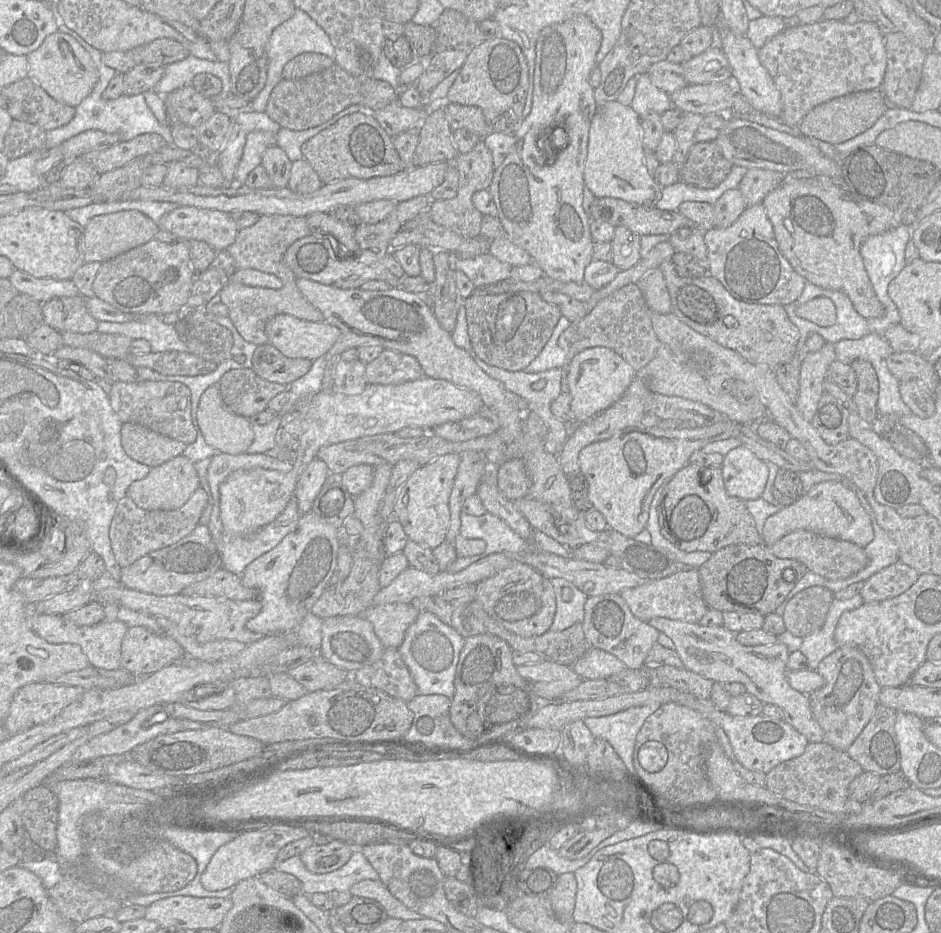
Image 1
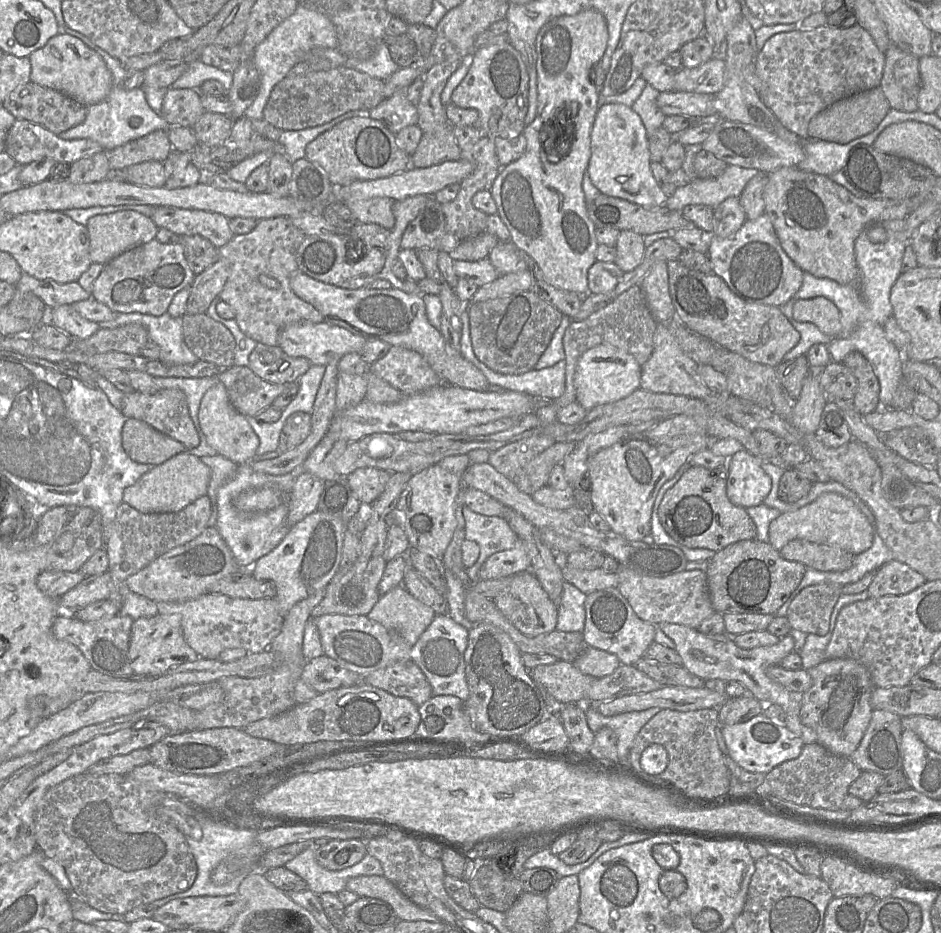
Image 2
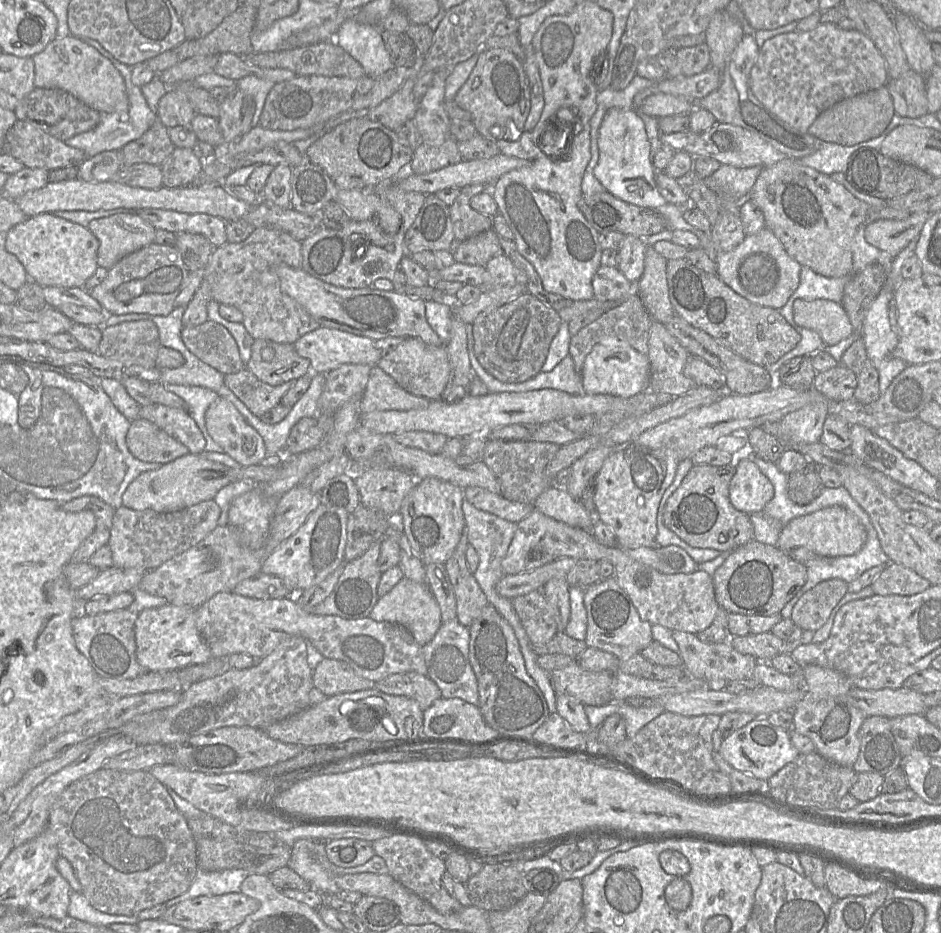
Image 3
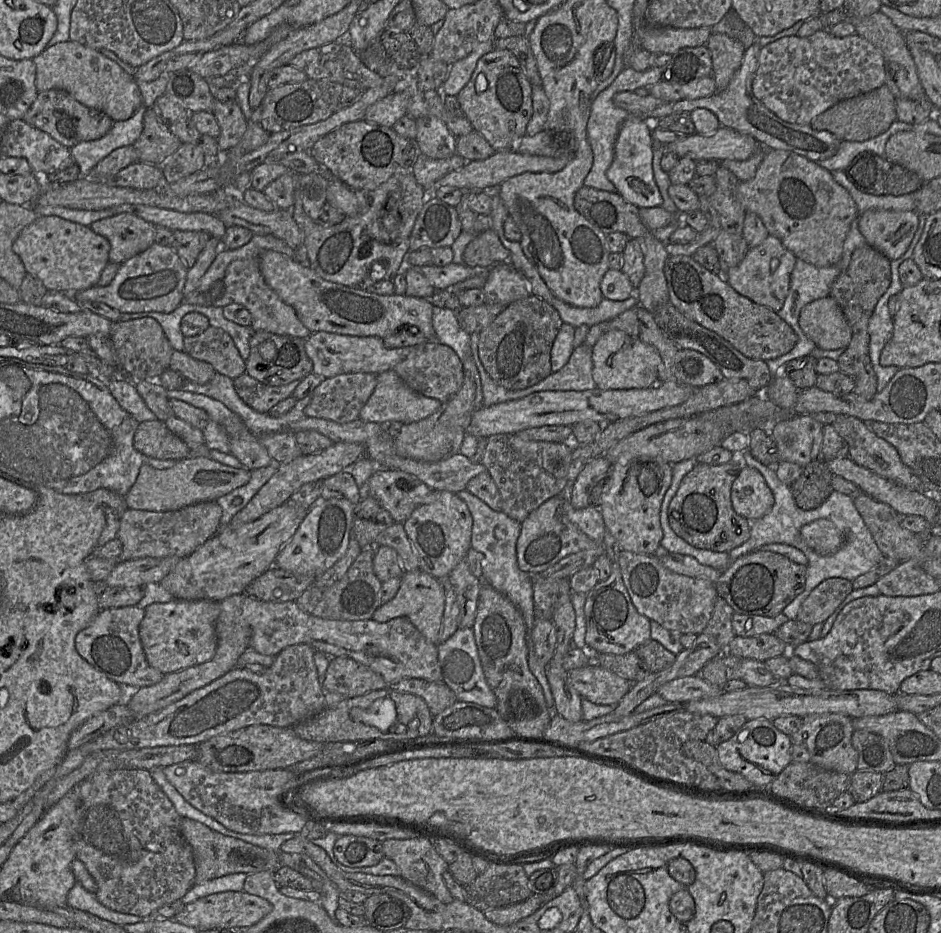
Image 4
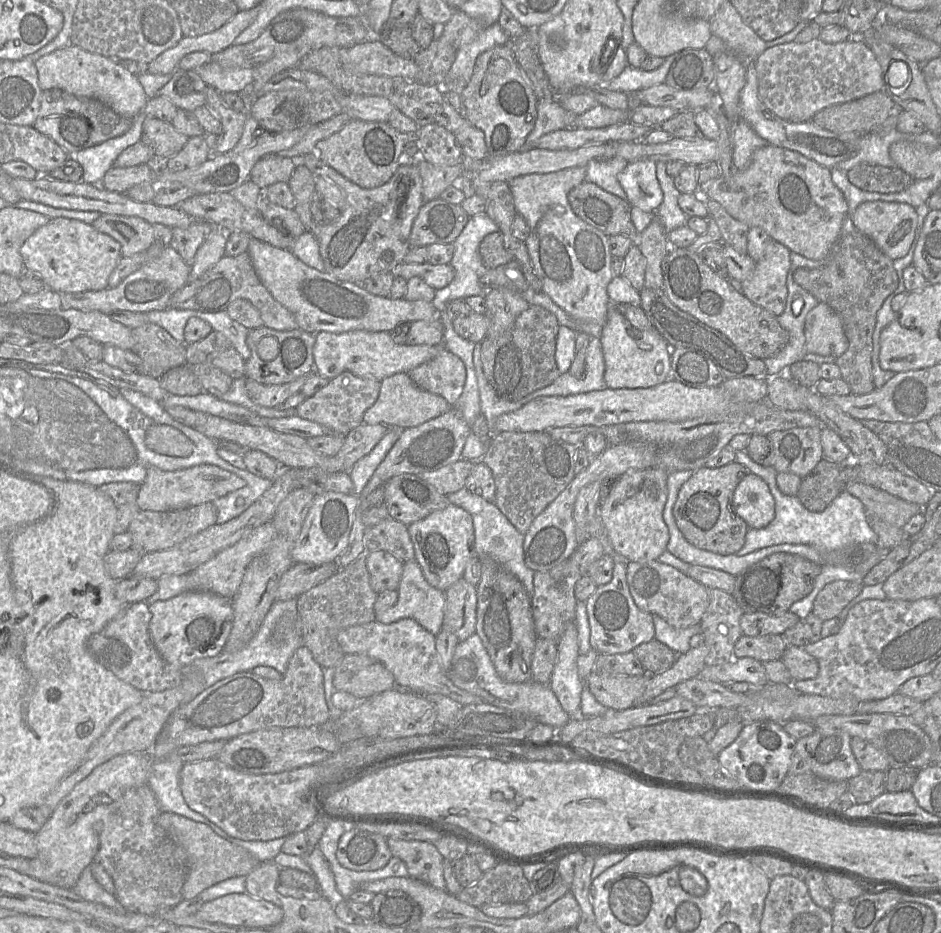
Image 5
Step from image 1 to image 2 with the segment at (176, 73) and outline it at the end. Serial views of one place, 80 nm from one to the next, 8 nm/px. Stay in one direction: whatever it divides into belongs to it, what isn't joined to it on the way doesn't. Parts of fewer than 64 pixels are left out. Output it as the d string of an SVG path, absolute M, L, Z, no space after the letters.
M198 59L188 63L185 72L171 85L171 88L199 90L206 80L217 80L225 91L228 91L232 85L232 73L206 65Z

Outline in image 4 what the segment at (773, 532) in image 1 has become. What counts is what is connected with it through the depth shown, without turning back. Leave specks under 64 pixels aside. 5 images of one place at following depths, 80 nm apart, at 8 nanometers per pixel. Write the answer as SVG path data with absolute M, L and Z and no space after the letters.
M817 519L800 530L801 537L808 547L820 555L836 552L844 543L844 533L829 519Z

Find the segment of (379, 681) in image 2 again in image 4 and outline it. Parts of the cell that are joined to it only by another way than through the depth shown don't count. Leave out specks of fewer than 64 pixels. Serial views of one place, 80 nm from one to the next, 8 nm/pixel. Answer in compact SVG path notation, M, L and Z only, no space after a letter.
M406 678L388 684L388 687L397 692L421 697L433 717L458 701L453 691L444 682L434 683L418 678Z

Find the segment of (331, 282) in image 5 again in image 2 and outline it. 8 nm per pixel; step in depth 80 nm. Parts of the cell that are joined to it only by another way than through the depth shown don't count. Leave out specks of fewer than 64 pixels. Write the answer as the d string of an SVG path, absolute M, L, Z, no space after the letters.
M301 271L291 276L290 287L299 298L322 314L324 322L346 328L367 340L378 339L417 351L442 382L479 392L488 389L490 384L484 374L448 345L440 330L429 323L422 295L408 294L394 287L345 289L314 279Z

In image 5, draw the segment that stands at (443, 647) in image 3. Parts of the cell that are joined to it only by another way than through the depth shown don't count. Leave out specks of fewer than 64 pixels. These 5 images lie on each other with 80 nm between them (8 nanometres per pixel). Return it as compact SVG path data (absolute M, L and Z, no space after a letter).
M476 633L457 644L446 675L458 688L479 696L484 703L521 712L555 730L566 725L571 719L561 707L549 685L542 685L534 681L510 683L502 680L497 674L482 640Z

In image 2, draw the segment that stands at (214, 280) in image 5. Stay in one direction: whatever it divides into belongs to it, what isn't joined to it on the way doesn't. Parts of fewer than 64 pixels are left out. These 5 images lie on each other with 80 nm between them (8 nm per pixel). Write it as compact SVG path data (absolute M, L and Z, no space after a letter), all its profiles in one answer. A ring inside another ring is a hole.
M279 216L262 219L254 229L243 235L234 236L225 246L218 249L218 258L229 267L228 279L218 295L235 313L235 320L241 331L257 343L277 346L281 331L292 324L324 321L322 314L311 304L299 298L290 287L291 276L298 271L296 252L306 235L298 229L290 218ZM260 275L267 275L279 282L278 288L268 288L259 282Z

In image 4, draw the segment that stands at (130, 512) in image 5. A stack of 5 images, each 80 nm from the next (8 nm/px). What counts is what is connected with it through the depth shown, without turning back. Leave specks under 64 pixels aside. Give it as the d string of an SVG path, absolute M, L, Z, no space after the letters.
M105 488L83 493L83 497L87 501L100 507L105 514L106 523L98 538L97 547L95 549L97 550L117 536L121 517L128 509L128 506L124 496Z

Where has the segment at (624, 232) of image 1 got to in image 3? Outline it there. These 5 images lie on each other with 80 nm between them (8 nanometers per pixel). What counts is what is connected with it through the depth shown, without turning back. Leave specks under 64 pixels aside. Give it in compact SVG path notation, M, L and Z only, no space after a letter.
M625 235L619 248L617 268L631 282L638 283L645 269L647 245L639 237Z

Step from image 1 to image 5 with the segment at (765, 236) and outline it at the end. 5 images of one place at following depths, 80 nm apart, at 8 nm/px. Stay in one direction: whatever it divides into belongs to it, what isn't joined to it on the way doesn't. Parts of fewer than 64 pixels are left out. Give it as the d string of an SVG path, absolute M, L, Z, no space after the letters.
M772 241L766 248L764 256L756 262L750 278L741 284L741 293L753 304L762 307L775 316L783 313L787 300L787 274L790 269L791 251L777 241Z

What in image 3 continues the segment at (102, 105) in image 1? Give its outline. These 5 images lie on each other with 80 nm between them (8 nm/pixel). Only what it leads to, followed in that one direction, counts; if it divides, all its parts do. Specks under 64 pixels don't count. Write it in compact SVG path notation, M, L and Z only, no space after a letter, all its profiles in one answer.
M79 38L89 46L95 48L103 57L107 58L112 65L118 70L124 79L126 93L128 97L128 120L120 121L120 116L116 113L100 113L98 125L90 131L80 133L66 140L64 143L68 146L82 150L86 158L93 157L101 152L121 150L126 144L139 139L157 120L157 114L154 113L148 106L140 87L135 86L131 82L131 67L122 64L114 59L114 57L106 51L98 42L89 38Z

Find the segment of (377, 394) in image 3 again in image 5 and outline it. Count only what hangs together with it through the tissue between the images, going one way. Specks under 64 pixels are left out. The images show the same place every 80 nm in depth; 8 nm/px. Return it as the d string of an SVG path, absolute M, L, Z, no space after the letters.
M396 373L381 380L379 397L364 413L363 422L371 425L384 424L387 427L408 428L440 416L450 407L442 396L418 387L407 373Z

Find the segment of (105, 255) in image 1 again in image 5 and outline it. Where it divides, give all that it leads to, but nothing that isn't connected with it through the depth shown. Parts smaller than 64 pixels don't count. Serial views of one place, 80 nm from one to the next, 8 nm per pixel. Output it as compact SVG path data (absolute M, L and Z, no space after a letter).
M101 214L91 225L121 245L122 257L143 252L155 242L153 225L139 217Z

